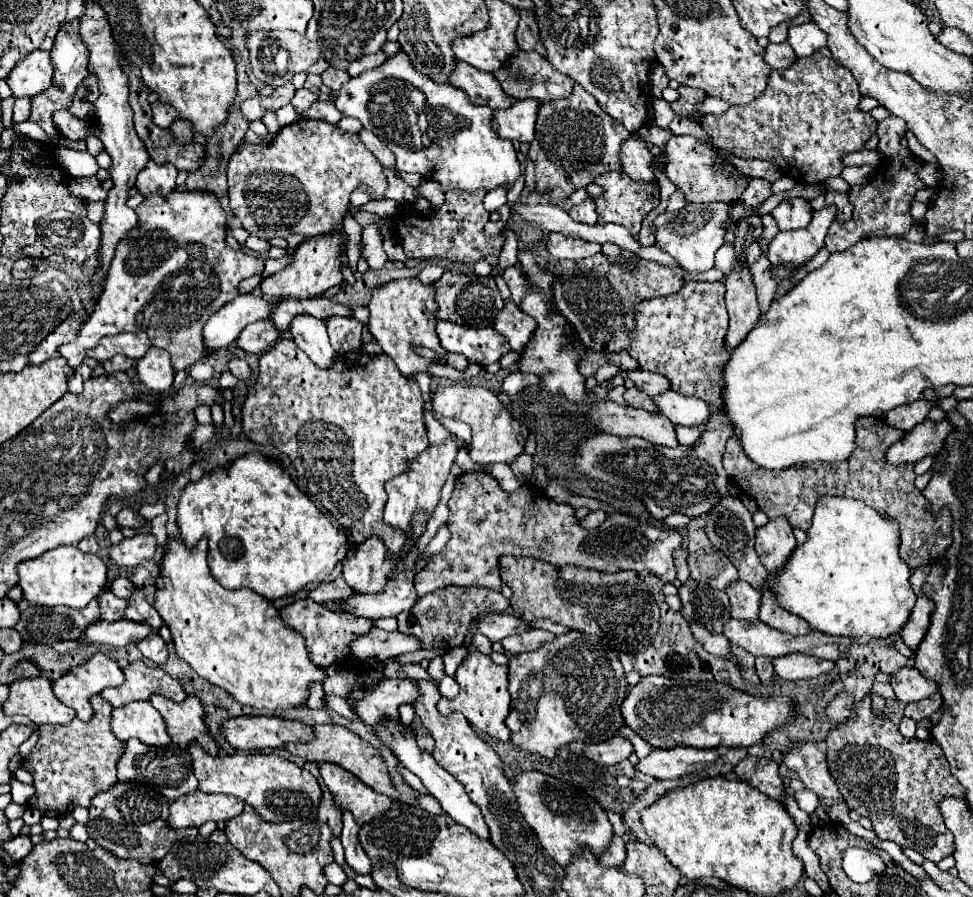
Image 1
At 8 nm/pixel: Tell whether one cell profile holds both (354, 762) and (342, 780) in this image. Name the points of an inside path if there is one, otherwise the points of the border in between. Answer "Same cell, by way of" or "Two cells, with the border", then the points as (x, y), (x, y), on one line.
Two cells, with the border (319, 764), (330, 762), (340, 765), (346, 771), (356, 775), (368, 787), (371, 787), (378, 793), (391, 797), (395, 802)

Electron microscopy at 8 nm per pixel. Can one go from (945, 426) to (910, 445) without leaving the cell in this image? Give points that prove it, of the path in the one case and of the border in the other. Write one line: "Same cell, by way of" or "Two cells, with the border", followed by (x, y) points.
Same cell, by way of (929, 437)

